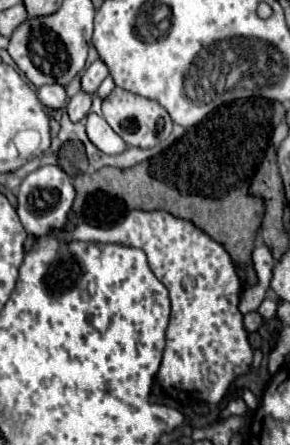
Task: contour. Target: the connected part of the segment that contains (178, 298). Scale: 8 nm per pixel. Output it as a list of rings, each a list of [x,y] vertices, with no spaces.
[[[130,211],[122,223],[110,229],[80,223],[74,231],[60,233],[60,237],[66,241],[122,243],[146,251],[150,269],[168,289],[172,301],[164,359],[156,375],[166,393],[176,395],[178,400],[182,395],[190,397],[190,393],[193,397],[194,393],[200,401],[208,403],[210,399],[210,405],[218,405],[230,383],[250,369],[252,349],[242,325],[242,313],[238,311],[240,281],[236,269],[224,247],[190,221],[166,211]]]

